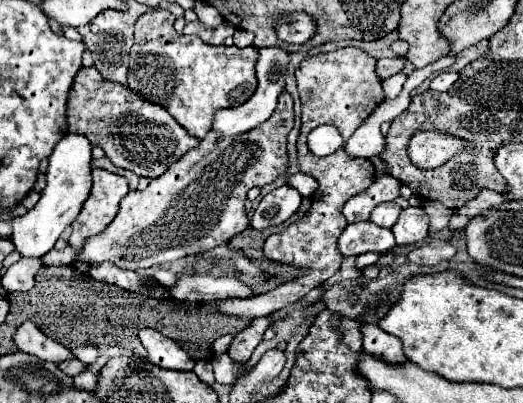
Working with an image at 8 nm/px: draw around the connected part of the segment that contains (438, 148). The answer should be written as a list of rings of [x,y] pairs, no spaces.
[[[419,130],[409,140],[409,158],[415,166],[423,170],[439,168],[459,152],[471,150],[473,144],[469,140],[451,136],[451,134],[439,134],[439,132],[425,132]]]

